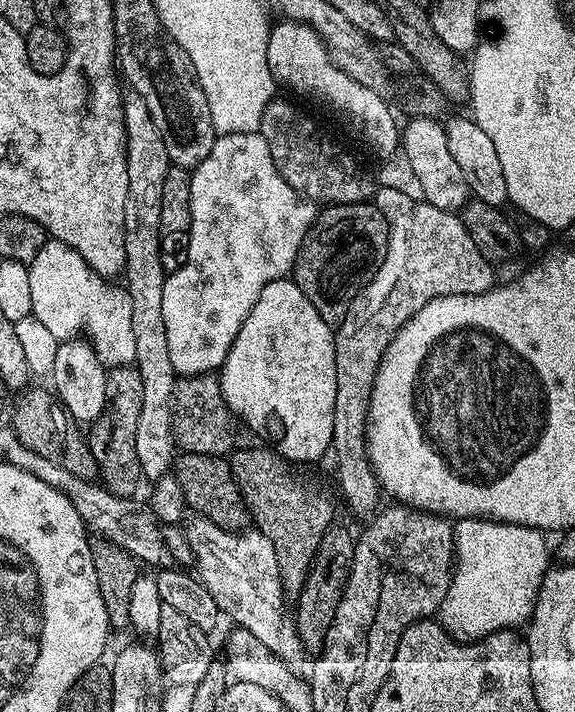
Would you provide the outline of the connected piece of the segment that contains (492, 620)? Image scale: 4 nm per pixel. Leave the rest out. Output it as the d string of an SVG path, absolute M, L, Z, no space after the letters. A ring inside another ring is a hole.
M460 518L455 521L454 535L456 537L456 547L454 549L454 571L452 573L452 581L446 590L446 598L440 604L438 613L439 623L443 624L453 636L465 641L471 642L473 640L480 640L483 636L489 636L495 632L502 632L505 630L516 630L521 626L527 625L528 621L532 619L532 612L536 609L536 599L540 593L540 587L544 581L544 575L548 573L550 561L548 561L548 544L546 541L545 533L541 532L538 528L527 528L526 526L518 526L517 524L502 524L499 520L477 520L475 518ZM478 552L478 558L482 556L482 562L486 566L472 566L478 564L474 554ZM486 594L488 596L496 596L492 600L500 602L500 606L486 606Z

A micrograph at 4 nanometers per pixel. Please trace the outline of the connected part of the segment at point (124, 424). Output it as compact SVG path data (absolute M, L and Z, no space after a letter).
M131 365L111 367L107 376L104 412L93 423L90 430L89 448L100 468L100 480L115 496L133 497L143 472L138 462L137 430L139 415L142 414L142 380L140 371Z

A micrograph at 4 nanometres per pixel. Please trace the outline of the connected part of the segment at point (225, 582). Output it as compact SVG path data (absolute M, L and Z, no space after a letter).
M201 515L195 519L189 519L186 524L194 568L199 581L214 596L219 611L225 617L228 615L235 627L250 630L278 658L295 662L306 656L304 643L296 633L293 613L284 612L286 589L271 538L259 530L229 530Z

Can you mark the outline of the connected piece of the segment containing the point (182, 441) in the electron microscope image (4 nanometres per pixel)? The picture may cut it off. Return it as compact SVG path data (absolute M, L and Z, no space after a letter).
M215 375L180 376L176 381L172 433L180 452L227 457L237 447L237 417L232 415Z

